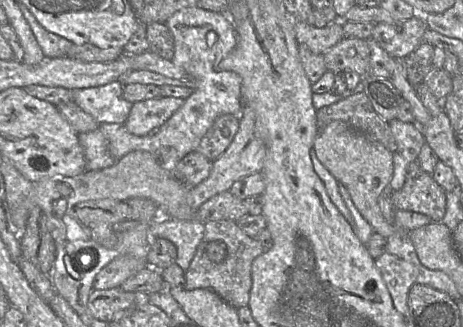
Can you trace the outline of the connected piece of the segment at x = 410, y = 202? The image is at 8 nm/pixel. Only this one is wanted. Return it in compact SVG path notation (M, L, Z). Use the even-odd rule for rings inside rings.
M415 160L408 166L402 188L391 193L391 202L396 210L422 213L433 222L440 222L446 212L446 193Z

